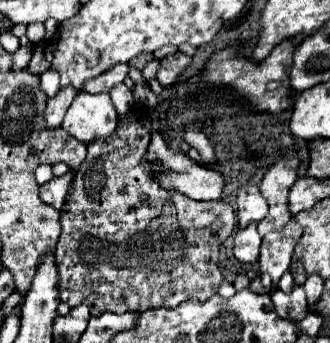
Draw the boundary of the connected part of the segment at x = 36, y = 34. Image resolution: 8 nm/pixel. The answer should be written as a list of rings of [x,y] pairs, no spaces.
[[[33,23],[28,25],[26,36],[29,41],[38,43],[45,37],[45,28],[43,23]]]

